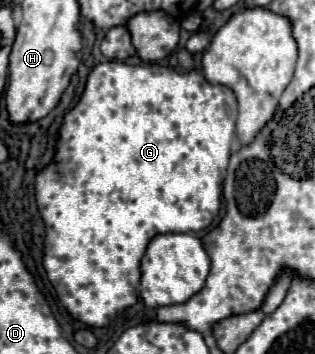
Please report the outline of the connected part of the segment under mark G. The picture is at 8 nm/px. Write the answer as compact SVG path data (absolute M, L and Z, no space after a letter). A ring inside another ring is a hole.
M108 60L92 68L86 78L84 92L78 104L64 116L62 126L58 130L56 150L50 160L38 174L36 174L36 196L38 196L38 210L45 223L46 234L44 242L44 268L48 270L48 278L58 292L58 300L62 306L72 314L72 318L80 320L86 326L102 328L112 318L116 318L126 308L138 302L138 284L140 284L140 262L146 254L146 248L152 238L158 234L168 232L200 232L206 230L220 212L220 196L222 184L226 178L228 158L230 158L230 144L236 126L236 96L226 86L212 86L200 72L178 74L166 66L158 64L126 64Z

